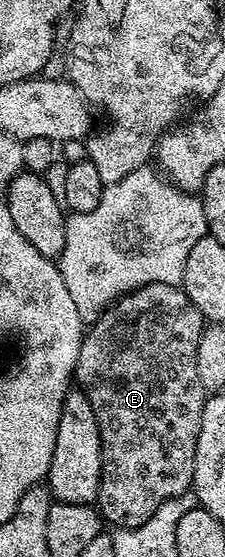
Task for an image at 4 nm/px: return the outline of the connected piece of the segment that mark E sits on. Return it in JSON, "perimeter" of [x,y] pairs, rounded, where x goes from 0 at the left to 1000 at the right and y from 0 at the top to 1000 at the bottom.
{"perimeter":[[[658,508],[640,515],[596,519],[551,533],[524,535],[480,549],[453,564],[369,596],[356,616],[356,637],[338,645],[324,682],[342,697],[400,713],[409,738],[427,738],[427,759],[444,767],[444,795],[453,797],[453,851],[444,853],[444,882],[431,912],[476,937],[489,935],[524,950],[600,950],[658,932],[747,896],[813,890],[862,867],[862,826],[871,824],[871,788],[889,788],[889,759],[916,729],[920,700],[889,688],[889,673],[871,673],[871,623],[889,623],[889,609],[907,589],[907,573],[889,558],[871,558],[871,544],[836,537],[836,530],[787,512],[747,508]]]}

